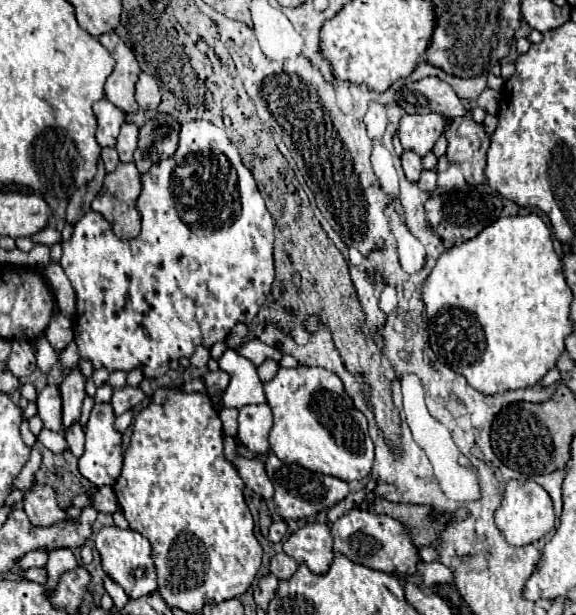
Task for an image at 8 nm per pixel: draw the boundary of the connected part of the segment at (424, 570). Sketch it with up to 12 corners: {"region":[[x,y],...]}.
{"region":[[439,561],[419,563],[425,587],[453,583],[451,569]]}

